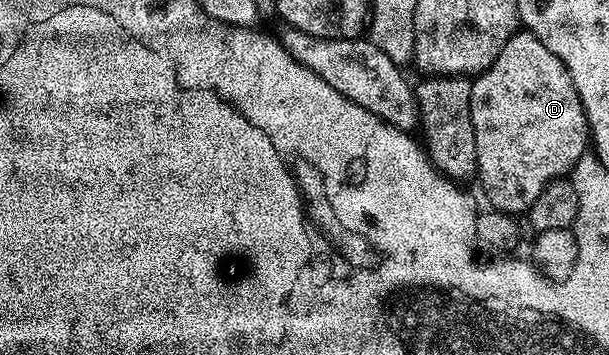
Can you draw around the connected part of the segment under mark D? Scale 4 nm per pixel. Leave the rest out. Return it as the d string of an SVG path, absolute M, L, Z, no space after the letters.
M527 29L517 30L515 35L510 36L506 45L502 45L502 53L498 53L496 60L490 66L481 71L472 79L472 92L470 93L470 121L474 121L474 137L476 138L476 174L478 184L484 190L488 198L487 206L493 211L504 211L507 215L523 216L542 197L542 191L549 187L556 179L565 178L576 167L576 162L581 159L590 147L590 132L588 129L588 118L584 116L584 106L578 97L578 89L574 89L574 81L562 61L546 49L538 37L534 37Z

